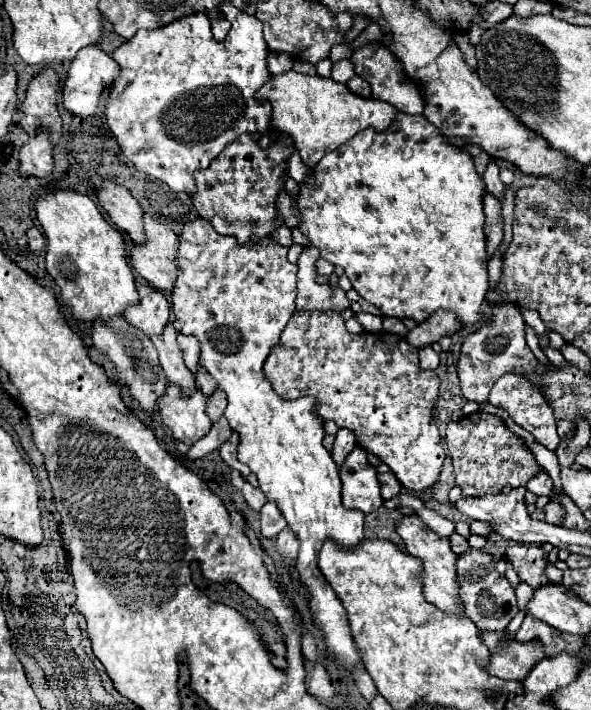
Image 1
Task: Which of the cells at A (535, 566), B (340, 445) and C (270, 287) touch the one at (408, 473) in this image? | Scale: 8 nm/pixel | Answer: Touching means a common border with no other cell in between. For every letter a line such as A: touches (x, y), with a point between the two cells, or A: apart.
A: apart
B: touches (352, 432)
C: touches (271, 383)

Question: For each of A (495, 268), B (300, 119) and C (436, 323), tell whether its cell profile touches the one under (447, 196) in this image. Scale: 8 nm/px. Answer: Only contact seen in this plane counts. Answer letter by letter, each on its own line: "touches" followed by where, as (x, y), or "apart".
A: touches (488, 273)
B: touches (354, 135)
C: touches (442, 309)

